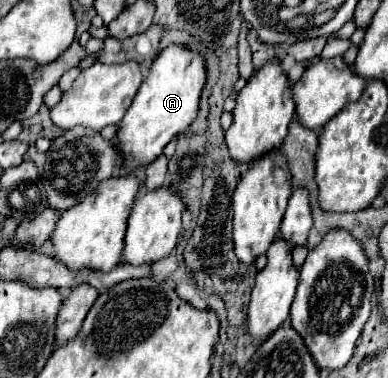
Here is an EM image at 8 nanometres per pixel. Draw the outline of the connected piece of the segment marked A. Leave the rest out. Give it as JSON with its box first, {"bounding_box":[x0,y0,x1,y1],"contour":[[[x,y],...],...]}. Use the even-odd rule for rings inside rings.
{"bounding_box":[117,45,207,169],"contour":[[[169,45],[155,57],[125,119],[119,123],[117,143],[121,143],[121,151],[125,151],[129,169],[157,159],[163,153],[163,147],[197,119],[199,99],[205,83],[207,65],[201,53],[183,45]]]}

